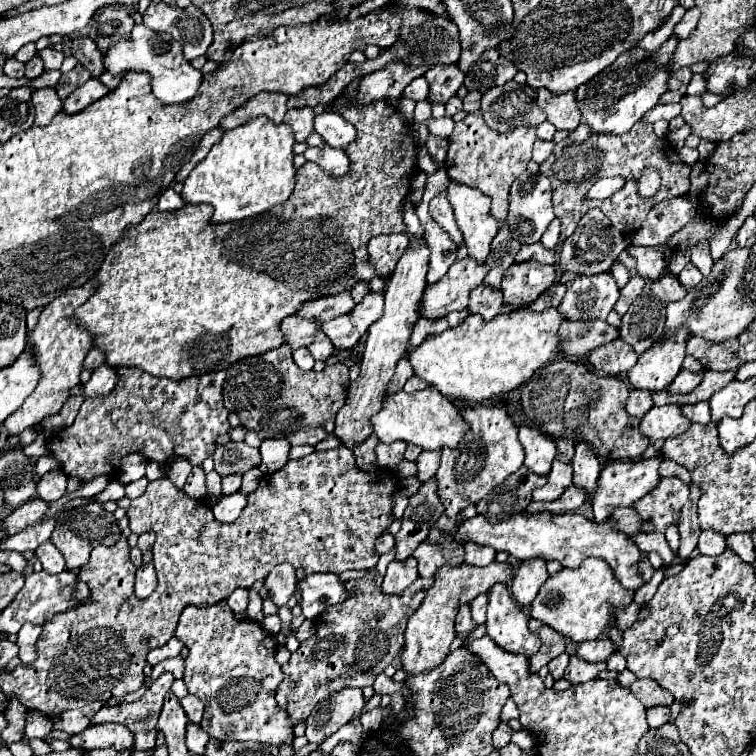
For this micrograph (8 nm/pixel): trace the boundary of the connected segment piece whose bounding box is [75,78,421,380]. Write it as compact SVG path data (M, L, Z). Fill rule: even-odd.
M355 78L347 88L345 88L345 92L343 92L343 96L345 98L349 98L349 102L351 102L351 106L347 106L345 110L339 110L339 114L347 120L347 122L351 122L353 126L355 126L355 130L357 130L357 138L355 138L355 142L351 144L351 146L347 146L347 154L349 154L349 172L345 174L345 176L329 176L329 174L325 174L323 172L323 168L321 166L317 166L317 164L313 164L313 162L305 162L299 170L296 170L295 174L295 190L293 190L293 194L289 196L289 200L283 204L283 206L279 206L279 208L275 208L275 210L267 210L267 212L263 212L263 214L257 214L257 216L251 216L251 218L245 218L243 222L229 222L229 224L211 224L211 208L209 206L201 206L201 204L185 204L181 210L175 210L175 212L159 212L159 210L153 210L151 214L147 214L145 216L145 220L141 222L141 224L137 224L137 226L133 226L133 228L129 228L127 232L125 232L125 236L111 248L111 252L107 254L107 258L105 258L105 262L103 262L103 266L101 266L101 270L97 272L97 280L99 280L99 288L97 288L97 292L83 304L83 306L79 306L77 308L77 312L75 312L75 316L87 326L87 330L95 336L95 346L97 348L101 348L103 352L105 352L105 356L107 356L107 364L109 366L113 366L113 368L117 368L117 366L135 366L135 368L141 368L141 370L145 370L145 372L149 372L149 374L153 374L153 376L165 376L165 378L173 378L173 380L183 380L183 378L189 378L189 376L195 376L195 374L205 374L205 372L217 372L217 370L225 370L227 366L231 366L231 364L235 364L237 360L241 360L241 358L247 358L247 356L255 356L255 354L265 354L267 350L275 350L275 348L279 348L281 344L285 344L285 338L283 338L283 334L281 334L281 322L283 322L283 318L289 318L289 316L293 316L299 308L301 308L301 302L309 302L311 298L321 298L321 296L325 296L325 294L341 294L341 292L351 292L351 288L357 284L357 282L369 282L371 278L375 278L375 276L381 276L381 274L375 274L375 270L373 270L373 266L371 266L371 262L369 262L369 258L367 258L367 242L369 242L369 238L371 236L379 236L379 234L389 234L389 232L403 232L403 234L407 234L409 230L407 230L407 226L405 226L405 222L403 222L403 202L405 202L405 198L407 198L407 194L411 192L411 172L413 172L413 176L419 172L419 168L417 168L417 152L419 152L419 144L417 144L417 140L415 140L415 136L413 136L413 128L411 126L403 126L403 120L399 118L399 112L397 112L397 108L393 106L393 104L389 104L387 100L377 100L377 102L373 102L373 104L365 104L365 106L357 106L357 104L353 104L355 102L355 98L357 98L357 90L359 90L359 82L361 82L361 78Z

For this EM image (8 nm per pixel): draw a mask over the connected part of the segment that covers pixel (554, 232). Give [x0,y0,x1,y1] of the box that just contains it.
[541,218,561,250]

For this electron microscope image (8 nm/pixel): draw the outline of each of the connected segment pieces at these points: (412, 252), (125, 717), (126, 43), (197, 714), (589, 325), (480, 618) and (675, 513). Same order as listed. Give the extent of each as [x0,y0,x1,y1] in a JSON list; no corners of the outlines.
[[333,246,429,450],[95,672,173,734],[105,24,203,104],[181,694,203,722],[559,320,619,358],[471,594,487,624],[633,476,689,532]]

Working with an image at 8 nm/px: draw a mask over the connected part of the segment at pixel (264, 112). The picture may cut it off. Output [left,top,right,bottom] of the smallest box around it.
[219,92,291,130]

